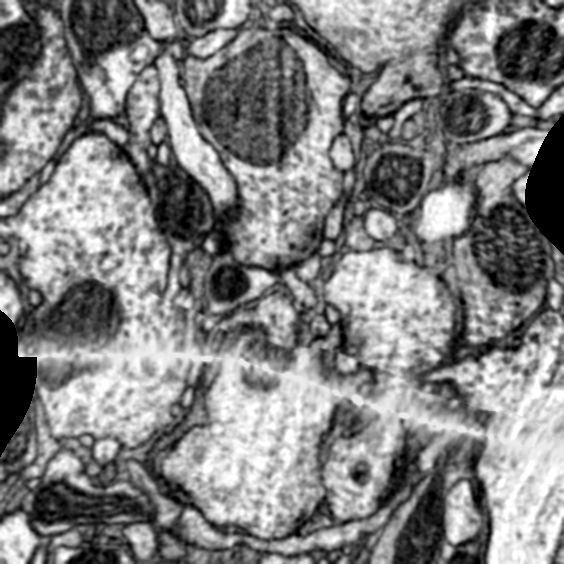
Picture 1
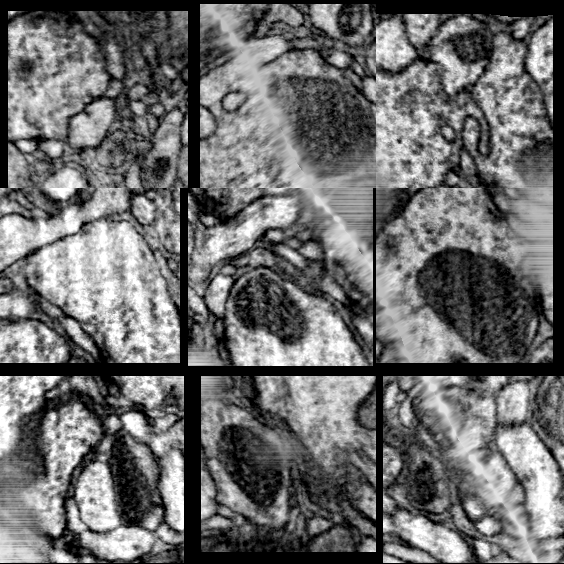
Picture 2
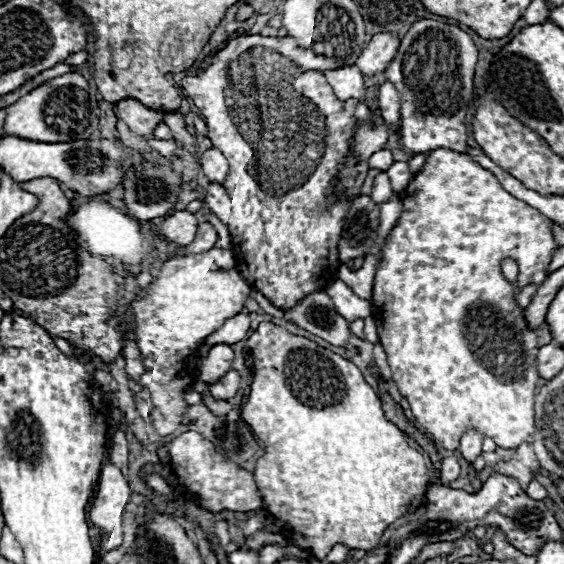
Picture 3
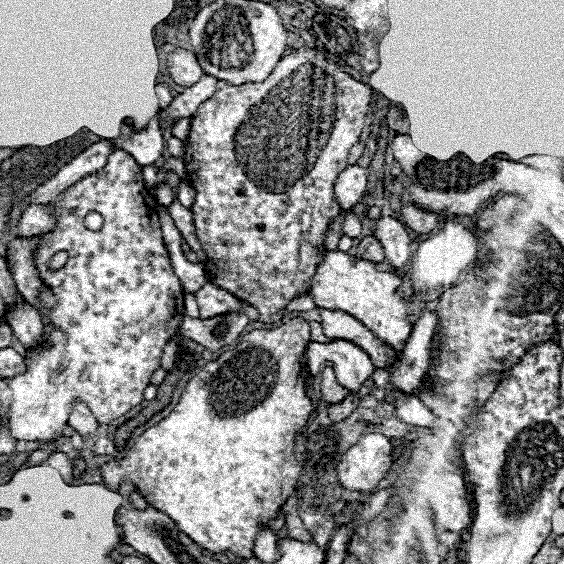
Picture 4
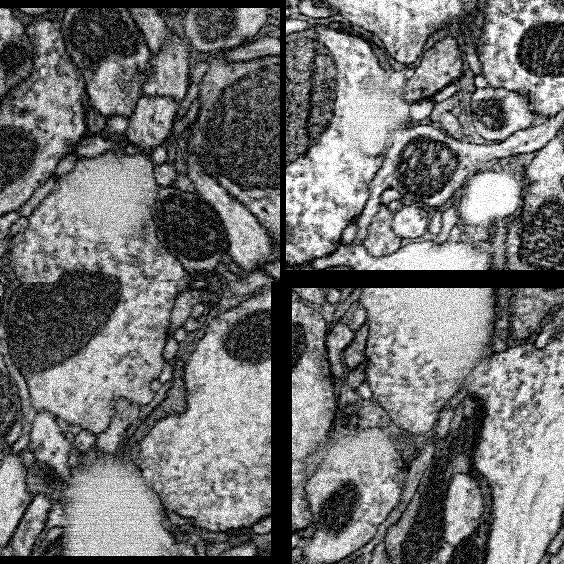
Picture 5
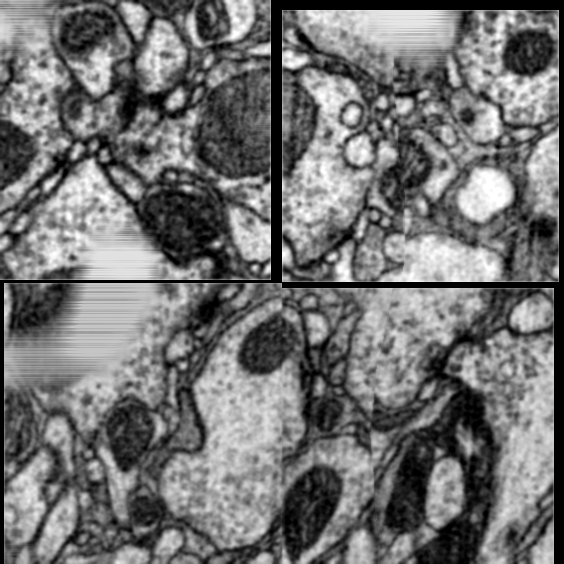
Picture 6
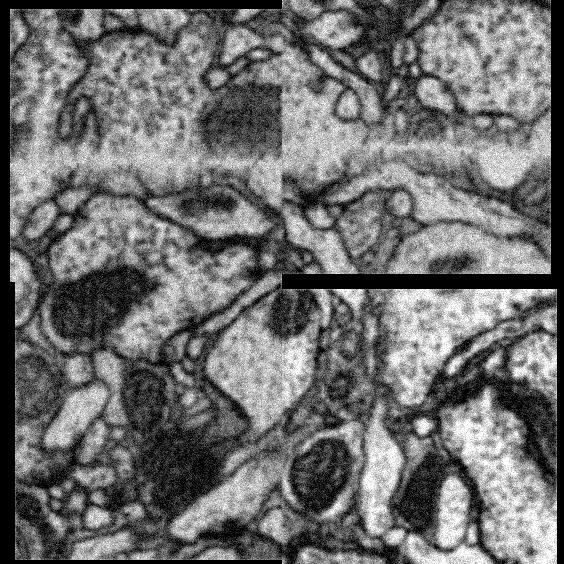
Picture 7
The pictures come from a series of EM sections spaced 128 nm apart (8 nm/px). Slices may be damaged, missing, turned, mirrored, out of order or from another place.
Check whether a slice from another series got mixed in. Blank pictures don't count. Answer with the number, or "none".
none

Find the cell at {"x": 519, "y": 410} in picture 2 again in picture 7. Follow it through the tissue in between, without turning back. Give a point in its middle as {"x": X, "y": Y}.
{"x": 78, "y": 369}

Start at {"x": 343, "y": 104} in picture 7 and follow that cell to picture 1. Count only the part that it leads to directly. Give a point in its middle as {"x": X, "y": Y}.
{"x": 342, "y": 156}

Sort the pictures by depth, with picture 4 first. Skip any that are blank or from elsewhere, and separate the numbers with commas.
4, 3, 1, 5, 6, 2, 7

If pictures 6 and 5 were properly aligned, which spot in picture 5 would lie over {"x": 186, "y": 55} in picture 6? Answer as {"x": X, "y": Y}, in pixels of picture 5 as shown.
{"x": 187, "y": 50}

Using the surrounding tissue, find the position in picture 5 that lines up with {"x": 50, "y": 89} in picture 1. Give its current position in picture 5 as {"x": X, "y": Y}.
{"x": 54, "y": 108}

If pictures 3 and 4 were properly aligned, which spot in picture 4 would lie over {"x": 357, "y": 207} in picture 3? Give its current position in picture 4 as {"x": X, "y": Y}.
{"x": 192, "y": 205}

